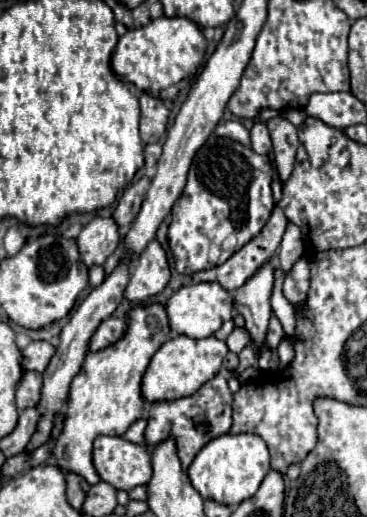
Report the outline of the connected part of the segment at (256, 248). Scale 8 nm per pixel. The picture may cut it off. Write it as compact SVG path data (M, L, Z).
M276 206L272 210L272 218L266 222L264 230L260 230L260 234L256 238L252 238L252 242L244 244L236 254L232 254L232 258L228 258L228 262L220 264L220 266L214 266L212 270L204 270L204 272L196 272L192 276L192 280L200 280L200 282L218 282L222 288L226 288L228 292L240 288L249 278L252 278L253 274L256 274L256 270L260 266L264 266L264 262L270 262L276 252L278 252L278 246L280 246L280 240L282 240L282 234L286 230L286 224L288 220L284 218L284 212Z

